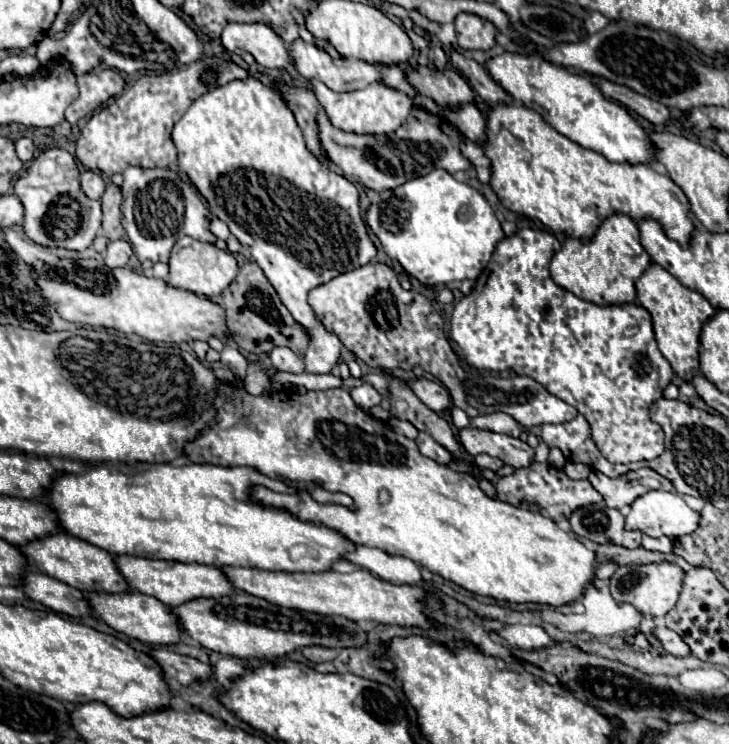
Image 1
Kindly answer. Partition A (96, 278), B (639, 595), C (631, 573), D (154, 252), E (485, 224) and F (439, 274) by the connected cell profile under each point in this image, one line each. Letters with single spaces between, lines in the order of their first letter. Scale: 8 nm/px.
A
B C
D
E F

